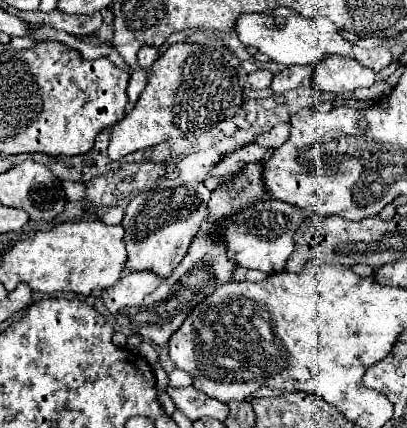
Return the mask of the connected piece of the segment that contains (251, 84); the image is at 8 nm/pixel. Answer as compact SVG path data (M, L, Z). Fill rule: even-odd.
M257 69L255 73L247 75L245 87L249 89L267 89L271 85L273 73L267 69Z

